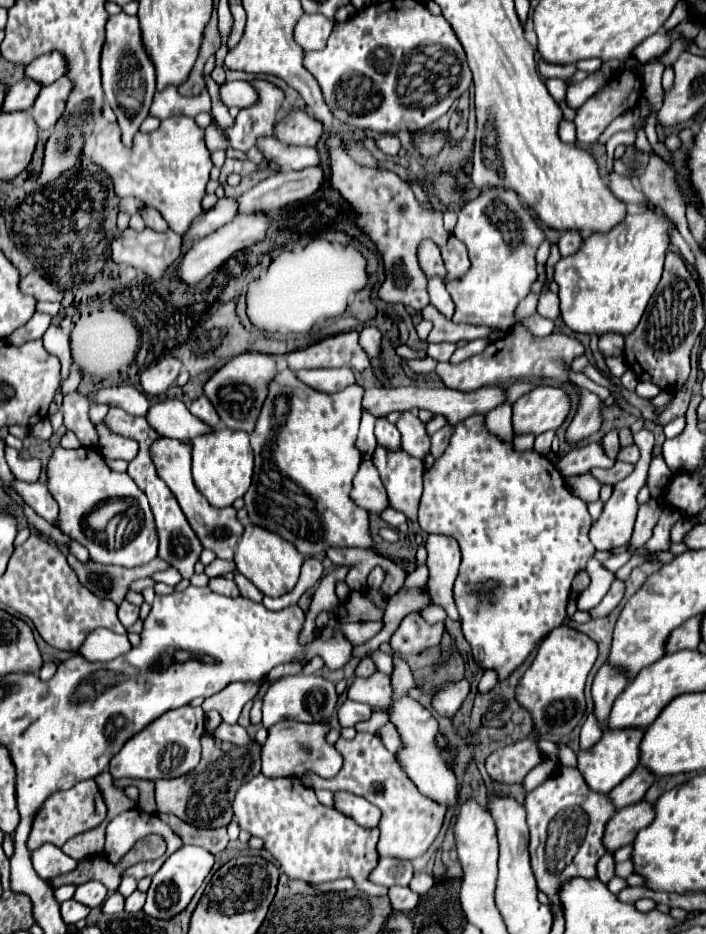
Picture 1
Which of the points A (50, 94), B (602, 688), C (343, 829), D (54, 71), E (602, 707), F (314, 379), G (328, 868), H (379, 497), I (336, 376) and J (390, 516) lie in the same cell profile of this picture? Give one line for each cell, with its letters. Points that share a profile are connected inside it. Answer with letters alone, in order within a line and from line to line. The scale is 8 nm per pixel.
A
B E
C G
D
F I
H
J

